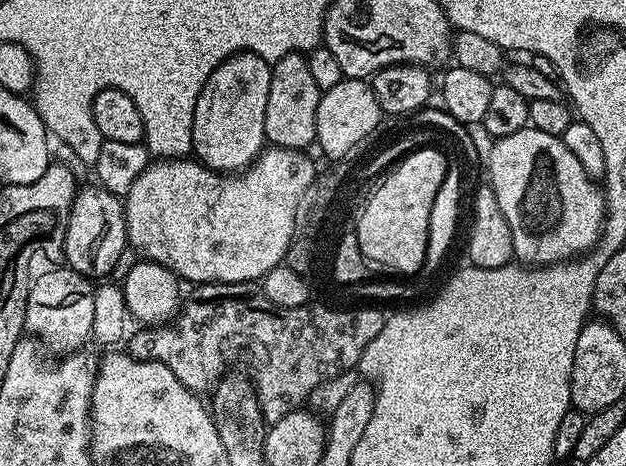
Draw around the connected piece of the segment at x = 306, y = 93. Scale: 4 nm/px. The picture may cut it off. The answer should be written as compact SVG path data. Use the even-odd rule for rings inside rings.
M304 53L288 54L272 63L271 92L267 92L267 116L265 117L266 143L288 150L304 151L317 140L317 109L322 91L311 77Z

